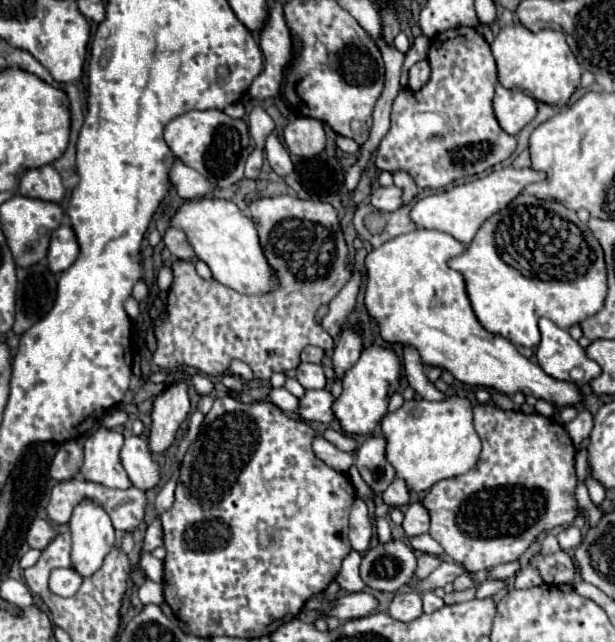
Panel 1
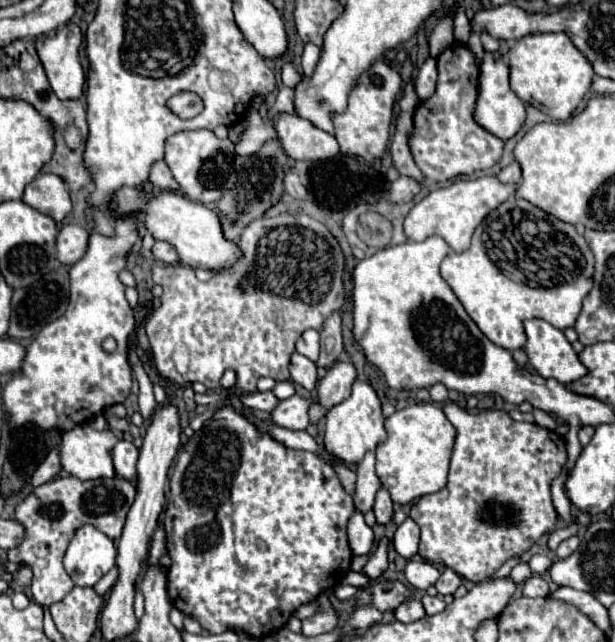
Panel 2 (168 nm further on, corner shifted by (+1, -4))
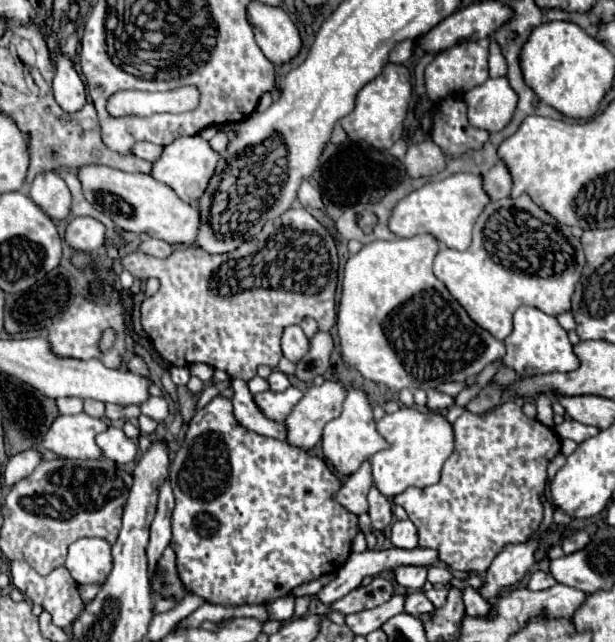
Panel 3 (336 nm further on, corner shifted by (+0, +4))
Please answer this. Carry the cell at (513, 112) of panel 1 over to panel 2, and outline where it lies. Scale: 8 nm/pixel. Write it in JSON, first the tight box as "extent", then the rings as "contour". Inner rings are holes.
{"extent":[475,53,525,141],"contour":[[[485,53],[479,73],[479,97],[475,105],[475,121],[499,137],[501,141],[511,139],[525,121],[525,103],[509,87],[509,67],[501,53]]]}

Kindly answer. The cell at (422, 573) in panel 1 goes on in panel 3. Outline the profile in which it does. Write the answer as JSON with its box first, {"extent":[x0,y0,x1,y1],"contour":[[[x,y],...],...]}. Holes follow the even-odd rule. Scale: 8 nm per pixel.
{"extent":[396,565,428,591],"contour":[[[402,565],[396,569],[396,581],[402,587],[408,587],[412,591],[418,591],[426,583],[428,567],[416,567],[416,565]]]}

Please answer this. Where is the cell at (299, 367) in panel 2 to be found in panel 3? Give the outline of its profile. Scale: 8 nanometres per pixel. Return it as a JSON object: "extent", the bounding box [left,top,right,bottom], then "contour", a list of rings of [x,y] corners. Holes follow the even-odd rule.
{"extent":[282,325,310,363],"contour":[[[298,325],[286,327],[284,335],[282,335],[282,351],[284,357],[290,359],[292,363],[298,363],[310,349],[310,341],[304,337],[302,329]]]}

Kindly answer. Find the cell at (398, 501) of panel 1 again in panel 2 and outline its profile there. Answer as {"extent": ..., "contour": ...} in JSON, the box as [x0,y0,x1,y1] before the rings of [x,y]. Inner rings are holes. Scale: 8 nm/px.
{"extent":[373,489,393,525],"contour":[[[379,489],[379,493],[375,495],[373,513],[375,513],[375,519],[379,525],[387,525],[393,519],[393,501],[391,501],[387,489]]]}

